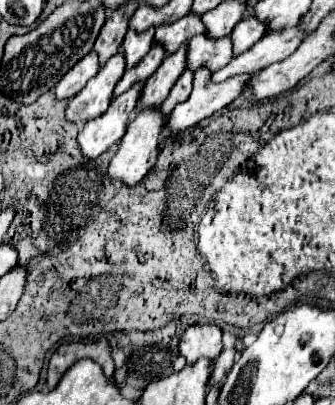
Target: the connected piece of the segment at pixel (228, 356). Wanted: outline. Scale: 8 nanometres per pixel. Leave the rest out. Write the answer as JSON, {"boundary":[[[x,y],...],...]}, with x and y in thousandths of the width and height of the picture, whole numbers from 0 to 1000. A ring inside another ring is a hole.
{"boundary":[[[699,857],[663,862],[663,872],[651,877],[645,901],[639,901],[639,931],[627,931],[627,956],[645,951],[645,946],[687,916],[687,906],[693,906],[693,896],[699,896],[699,872],[704,872]]]}

